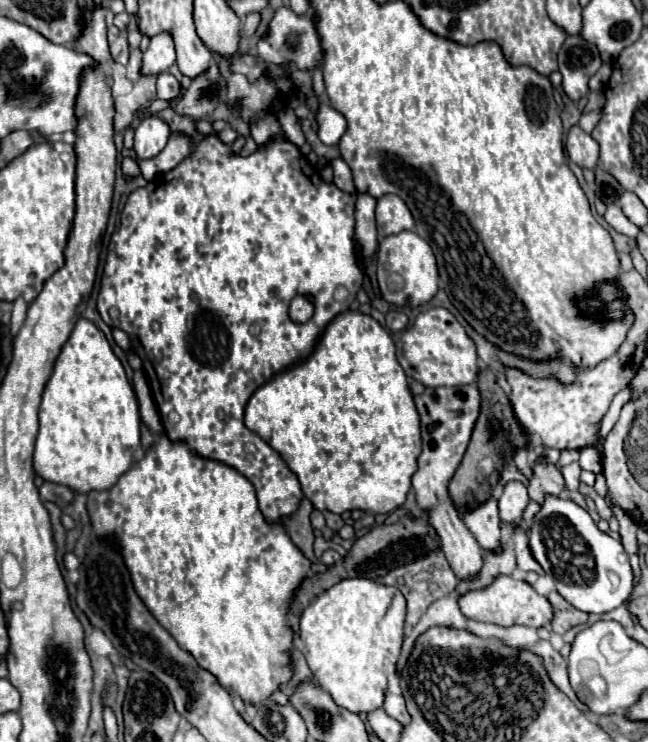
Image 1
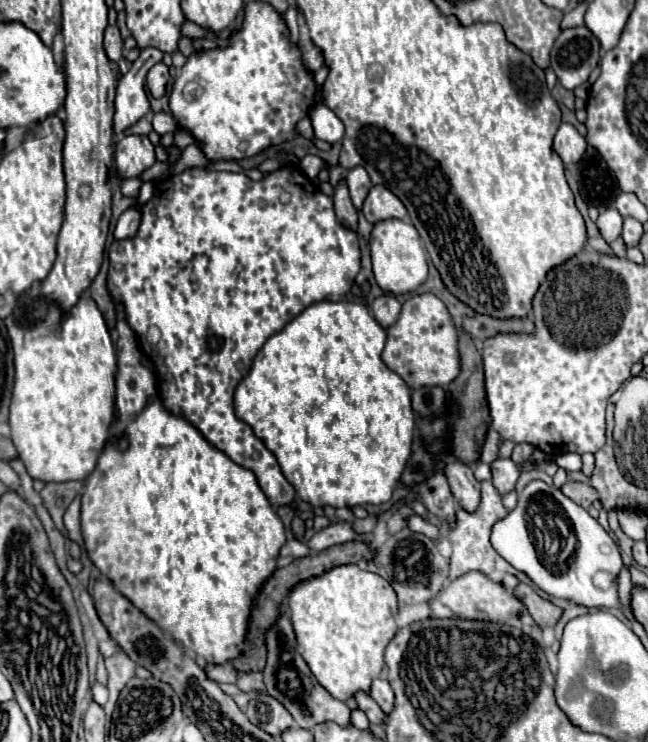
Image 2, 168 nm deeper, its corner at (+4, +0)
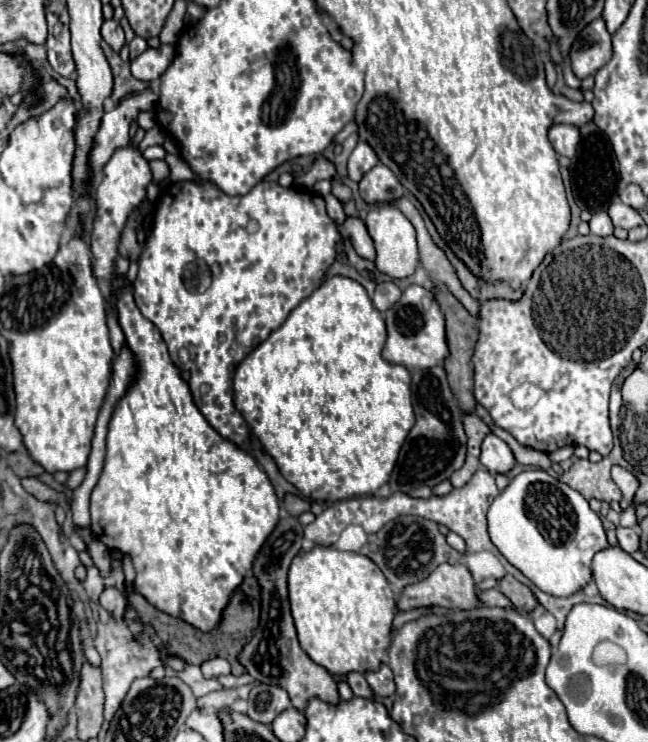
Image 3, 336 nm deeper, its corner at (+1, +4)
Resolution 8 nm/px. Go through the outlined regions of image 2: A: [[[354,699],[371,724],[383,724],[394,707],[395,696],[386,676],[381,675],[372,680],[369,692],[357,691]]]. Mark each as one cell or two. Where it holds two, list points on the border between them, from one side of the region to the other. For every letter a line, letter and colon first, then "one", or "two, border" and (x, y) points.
A: two, border (369, 692), (369, 696), (386, 716)

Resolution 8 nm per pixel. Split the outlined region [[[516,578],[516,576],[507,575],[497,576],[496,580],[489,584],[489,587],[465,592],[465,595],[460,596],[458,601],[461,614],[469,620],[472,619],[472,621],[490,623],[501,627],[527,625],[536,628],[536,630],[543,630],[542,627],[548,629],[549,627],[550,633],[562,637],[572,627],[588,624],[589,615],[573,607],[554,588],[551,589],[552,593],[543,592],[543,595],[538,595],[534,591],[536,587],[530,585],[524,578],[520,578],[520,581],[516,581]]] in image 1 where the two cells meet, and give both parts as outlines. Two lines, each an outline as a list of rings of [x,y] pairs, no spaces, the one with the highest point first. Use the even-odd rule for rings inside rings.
[[[497,576],[489,587],[481,588],[481,590],[473,590],[465,592],[464,596],[460,596],[459,606],[461,614],[465,618],[472,621],[494,624],[501,627],[510,627],[511,625],[527,625],[534,627],[536,630],[543,630],[542,627],[548,629],[549,623],[552,622],[554,610],[547,599],[546,593],[538,595],[536,587],[526,582],[524,578],[516,581],[516,576]]]
[[[554,588],[551,589],[551,592],[546,593],[547,599],[549,599],[554,610],[552,622],[549,623],[550,633],[564,637],[566,631],[572,627],[588,624],[588,614],[573,607]]]

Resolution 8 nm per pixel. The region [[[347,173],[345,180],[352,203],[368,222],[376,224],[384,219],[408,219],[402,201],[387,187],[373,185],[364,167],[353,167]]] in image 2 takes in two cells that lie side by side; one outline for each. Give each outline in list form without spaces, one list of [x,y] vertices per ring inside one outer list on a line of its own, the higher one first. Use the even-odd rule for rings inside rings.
[[[362,166],[353,167],[347,173],[345,180],[352,203],[357,210],[362,210],[364,199],[373,187],[372,180]]]
[[[373,185],[362,205],[362,213],[371,224],[384,219],[408,219],[406,206],[387,187]]]

